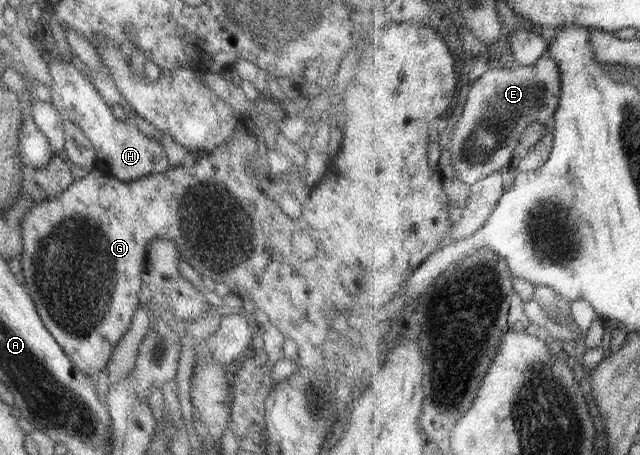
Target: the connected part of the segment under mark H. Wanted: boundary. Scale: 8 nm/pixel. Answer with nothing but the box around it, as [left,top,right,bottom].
[47,60,171,182]

